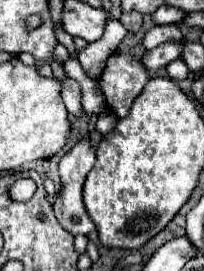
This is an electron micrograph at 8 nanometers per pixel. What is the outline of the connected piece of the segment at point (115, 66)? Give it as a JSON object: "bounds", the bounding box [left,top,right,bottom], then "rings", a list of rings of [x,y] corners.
{"bounds":[98,53,150,117],"rings":[[[114,53],[98,79],[110,111],[118,117],[126,117],[132,101],[142,93],[150,75],[144,65],[130,53]]]}

